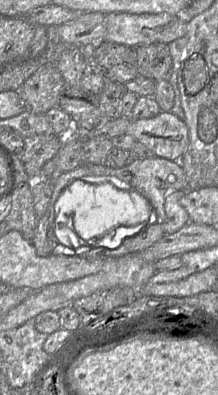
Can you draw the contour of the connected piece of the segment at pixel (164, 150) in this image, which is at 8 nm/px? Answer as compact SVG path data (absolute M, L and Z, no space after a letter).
M171 112L133 120L126 134L146 145L157 157L171 161L179 161L189 143L187 124Z

